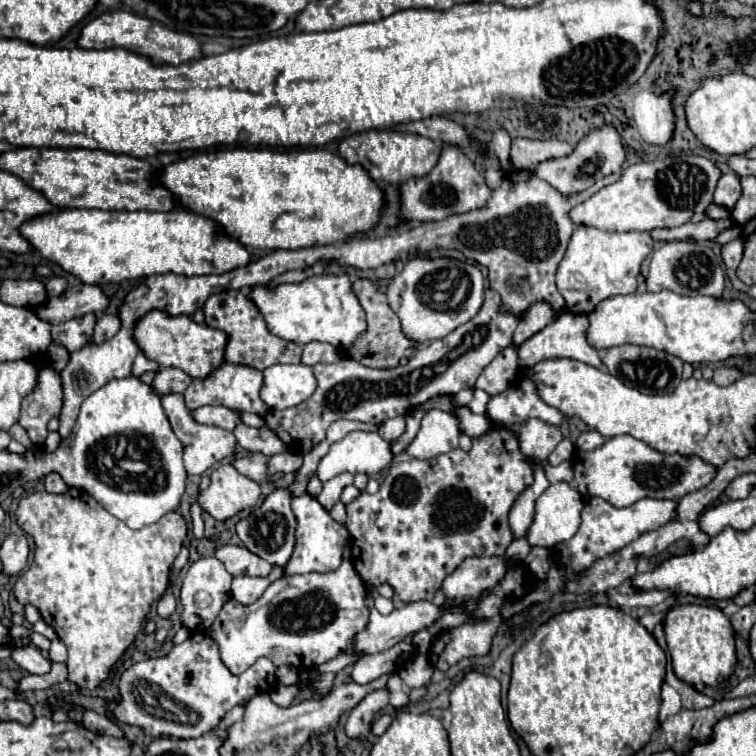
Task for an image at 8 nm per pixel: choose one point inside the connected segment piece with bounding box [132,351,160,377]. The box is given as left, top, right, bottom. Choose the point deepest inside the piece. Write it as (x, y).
(142, 365)

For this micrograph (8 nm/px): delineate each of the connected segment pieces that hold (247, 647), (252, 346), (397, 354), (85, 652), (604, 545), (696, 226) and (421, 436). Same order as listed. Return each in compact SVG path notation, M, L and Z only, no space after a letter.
M342 561L336 571L330 573L308 573L308 575L284 575L282 579L274 581L268 591L252 605L242 605L236 599L230 599L216 621L210 627L210 637L220 647L222 663L234 673L246 671L258 657L268 657L276 667L278 665L292 665L294 669L310 669L312 665L326 663L336 655L344 653L348 645L352 645L352 637L364 629L368 623L368 609L364 601L366 593L360 589L360 577L354 571L350 561Z
M228 291L228 293L216 293L208 297L204 305L206 325L222 329L228 335L228 343L224 349L224 361L234 365L248 365L254 369L264 371L270 365L276 363L300 363L302 359L302 347L298 343L286 341L282 337L276 337L268 331L266 321L254 301L246 297L242 291Z
M358 279L354 281L354 289L356 289L356 295L360 297L360 305L364 305L364 311L368 317L368 329L364 337L360 337L360 341L352 345L348 355L368 367L396 367L402 357L410 357L414 353L414 345L404 337L396 313L392 313L384 293L380 293L380 289L372 281Z
M68 489L62 495L36 491L20 501L16 511L18 525L34 537L36 551L28 571L24 571L14 595L20 603L38 607L42 619L54 627L56 635L68 647L68 681L84 689L96 689L110 673L110 667L122 657L138 635L150 605L168 589L168 575L188 535L188 523L182 513L172 511L162 521L132 531L126 523L112 517L100 503L80 489Z
M592 497L584 505L580 529L576 531L576 535L572 539L562 541L552 549L552 559L554 559L554 563L566 567L566 571L584 571L594 561L606 557L606 555L612 555L618 549L630 545L648 529L658 529L660 525L664 525L664 521L668 521L668 517L674 517L674 507L676 507L674 501L640 499L630 507L618 509L600 497Z
M730 217L724 219L702 219L700 223L686 223L682 227L676 229L654 229L650 231L650 235L656 241L672 241L672 239L680 239L680 241L712 241L716 239L718 233L730 229L734 223Z
M432 409L424 415L422 427L406 449L418 459L432 459L458 447L458 421L452 413Z

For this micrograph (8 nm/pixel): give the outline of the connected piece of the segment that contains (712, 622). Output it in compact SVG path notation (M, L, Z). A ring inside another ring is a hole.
M678 605L668 611L664 633L668 641L668 651L672 655L674 673L684 683L704 683L708 687L718 687L720 681L732 675L736 665L734 629L720 609L708 605Z

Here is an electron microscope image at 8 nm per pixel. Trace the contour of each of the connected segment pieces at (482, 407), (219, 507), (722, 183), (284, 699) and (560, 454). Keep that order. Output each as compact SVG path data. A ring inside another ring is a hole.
M474 389L474 399L468 403L468 407L470 407L474 413L486 417L488 401L490 401L490 395L488 395L486 391L482 391L482 389Z
M222 463L210 475L210 487L200 493L198 503L204 513L216 521L232 519L236 513L250 509L260 499L260 483L240 475L230 463Z
M734 173L722 175L714 193L714 203L722 205L726 209L732 209L736 205L736 201L740 199L742 187L740 187L740 179Z
M278 685L278 687L270 693L270 697L272 697L272 701L274 701L278 707L288 707L288 705L292 703L294 695L298 693L298 689L300 689L300 685L292 685L292 687Z
M564 437L564 439L556 445L556 449L550 453L548 461L550 461L552 465L558 465L558 463L562 463L562 461L568 461L568 459L572 457L572 453L574 453L574 443L572 443L568 437Z

